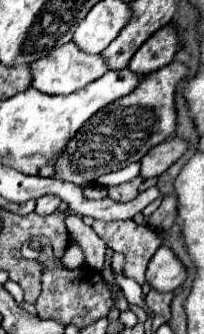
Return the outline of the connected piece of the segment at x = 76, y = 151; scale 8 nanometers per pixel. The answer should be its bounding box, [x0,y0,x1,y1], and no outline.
[54,61,186,185]

